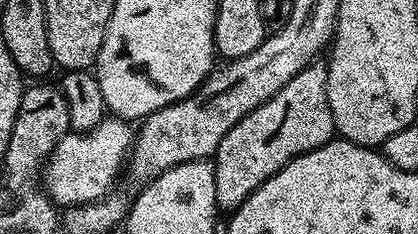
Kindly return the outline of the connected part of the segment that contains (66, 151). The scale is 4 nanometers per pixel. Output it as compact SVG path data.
M106 117L93 131L69 130L48 154L42 172L42 190L57 208L67 209L103 199L125 170L134 142L134 127L129 120Z

